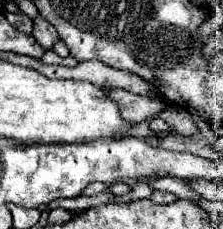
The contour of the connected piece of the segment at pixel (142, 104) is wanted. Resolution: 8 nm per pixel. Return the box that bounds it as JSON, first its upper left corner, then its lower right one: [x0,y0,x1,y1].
[109,88,163,124]

